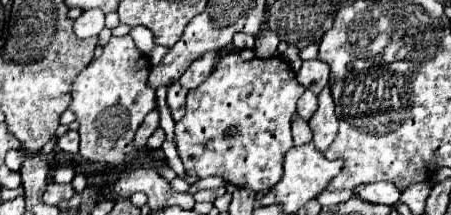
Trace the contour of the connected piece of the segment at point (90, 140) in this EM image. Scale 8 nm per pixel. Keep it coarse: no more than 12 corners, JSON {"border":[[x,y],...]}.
{"border":[[111,36],[71,88],[81,156],[121,166],[155,106],[149,60]]}

